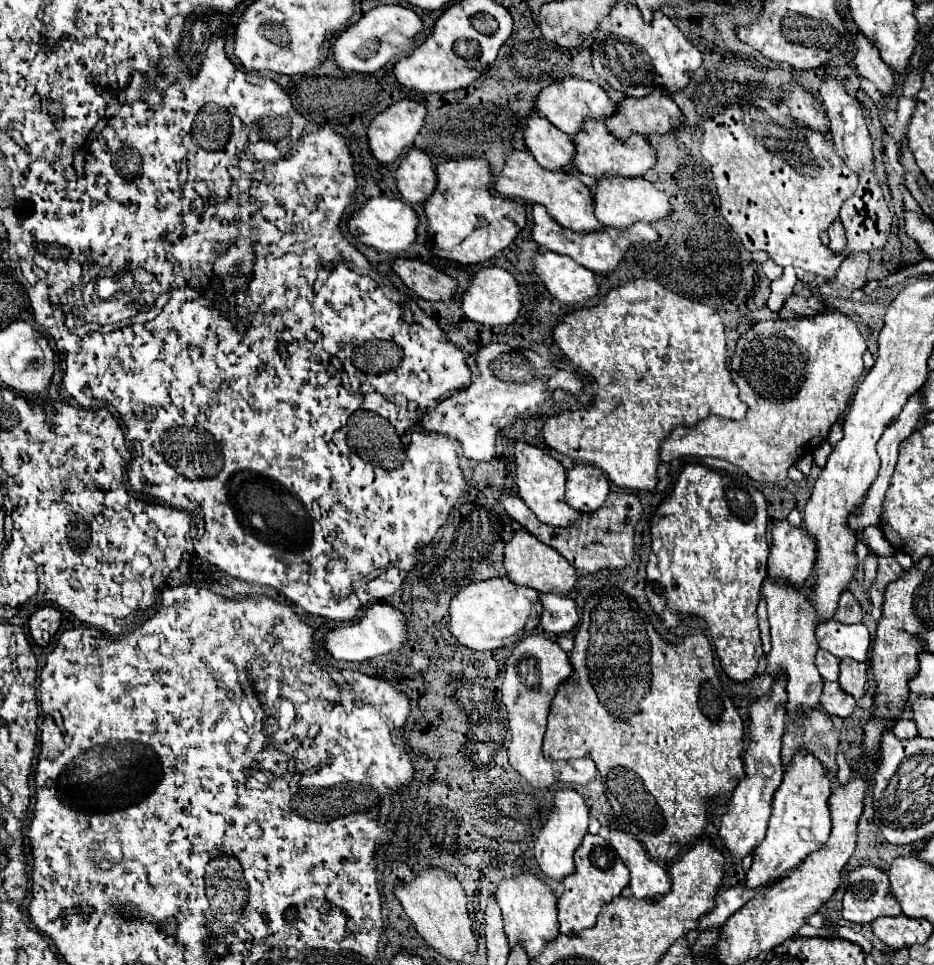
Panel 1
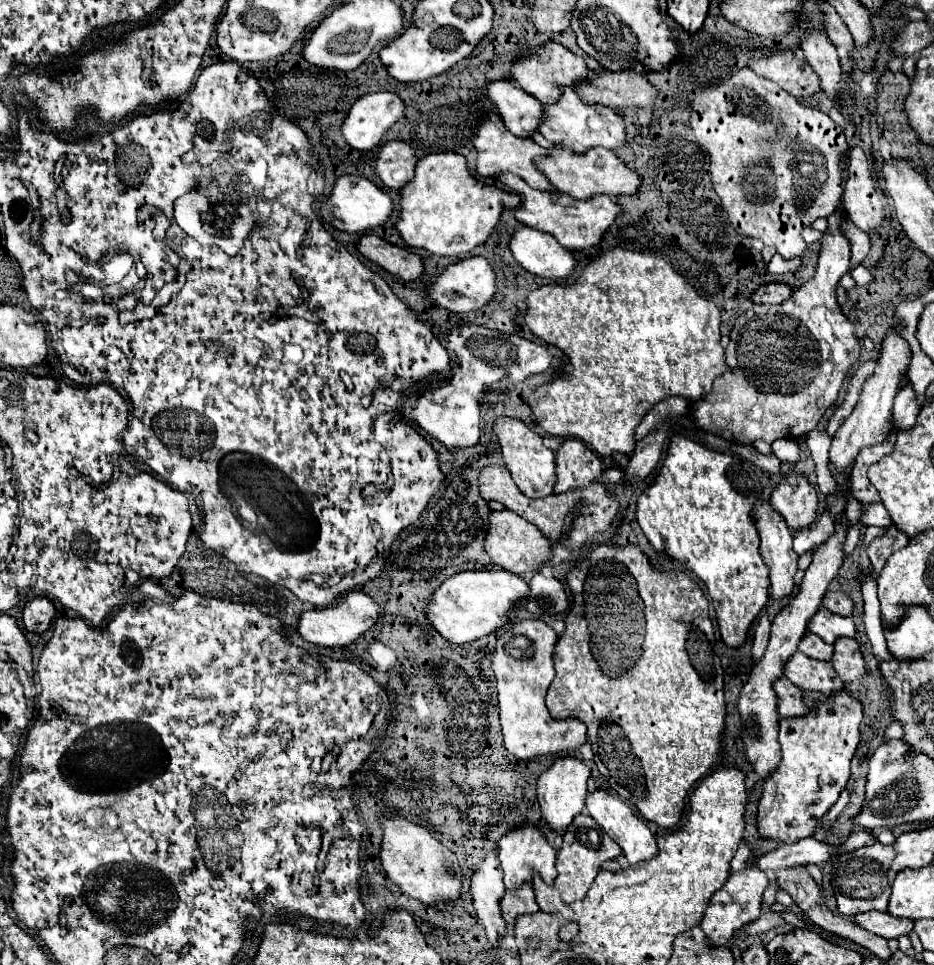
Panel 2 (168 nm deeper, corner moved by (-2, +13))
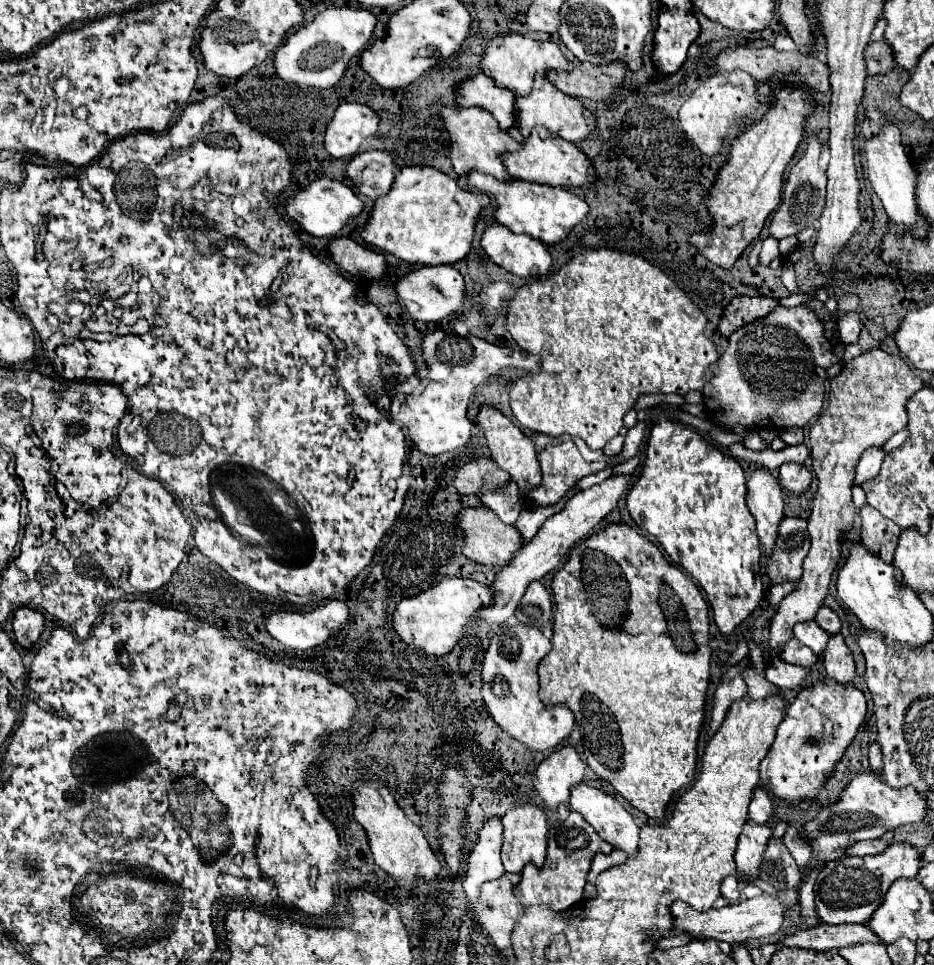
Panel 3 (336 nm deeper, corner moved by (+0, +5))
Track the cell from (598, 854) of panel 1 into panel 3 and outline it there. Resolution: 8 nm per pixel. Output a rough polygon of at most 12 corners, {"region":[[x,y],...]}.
{"region":[[571,810],[543,868],[523,868],[519,902],[555,912],[583,898],[595,854],[613,848]]}

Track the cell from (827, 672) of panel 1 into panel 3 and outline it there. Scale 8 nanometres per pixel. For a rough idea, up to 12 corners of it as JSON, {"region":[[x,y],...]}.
{"region":[[791,638],[781,658],[789,664],[813,666],[819,658]]}

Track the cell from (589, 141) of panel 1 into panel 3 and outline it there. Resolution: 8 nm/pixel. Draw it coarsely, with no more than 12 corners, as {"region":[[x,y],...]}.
{"region":[[545,76],[517,96],[517,128],[535,124],[569,142],[587,142],[597,122],[583,102]]}

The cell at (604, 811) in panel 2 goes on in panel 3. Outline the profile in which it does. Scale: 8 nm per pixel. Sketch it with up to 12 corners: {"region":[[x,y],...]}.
{"region":[[571,788],[571,810],[627,856],[639,852],[639,826],[611,794]]}

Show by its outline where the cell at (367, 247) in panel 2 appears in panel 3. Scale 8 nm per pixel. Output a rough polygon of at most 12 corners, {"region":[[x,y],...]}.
{"region":[[333,238],[329,254],[367,280],[389,272],[383,254],[351,238]]}

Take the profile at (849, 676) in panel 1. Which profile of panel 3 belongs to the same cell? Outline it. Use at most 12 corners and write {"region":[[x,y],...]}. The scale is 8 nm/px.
{"region":[[835,634],[823,662],[827,676],[847,684],[855,678],[853,654]]}

